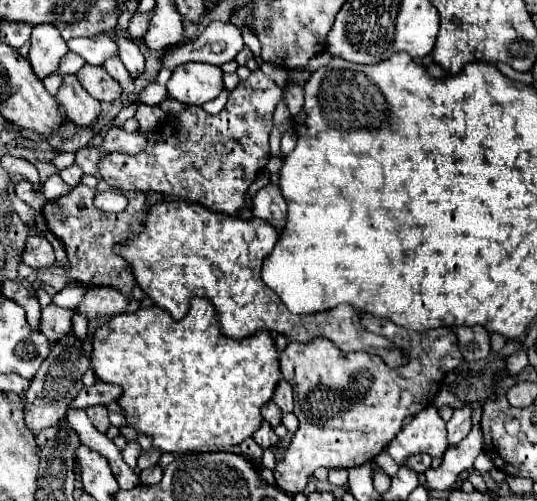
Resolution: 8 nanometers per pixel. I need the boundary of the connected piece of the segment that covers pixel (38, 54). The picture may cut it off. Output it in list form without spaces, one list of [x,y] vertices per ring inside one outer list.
[[[50,24],[34,26],[28,60],[38,78],[46,78],[48,74],[52,74],[66,52],[68,52],[68,46],[62,40],[56,26],[50,26]]]

